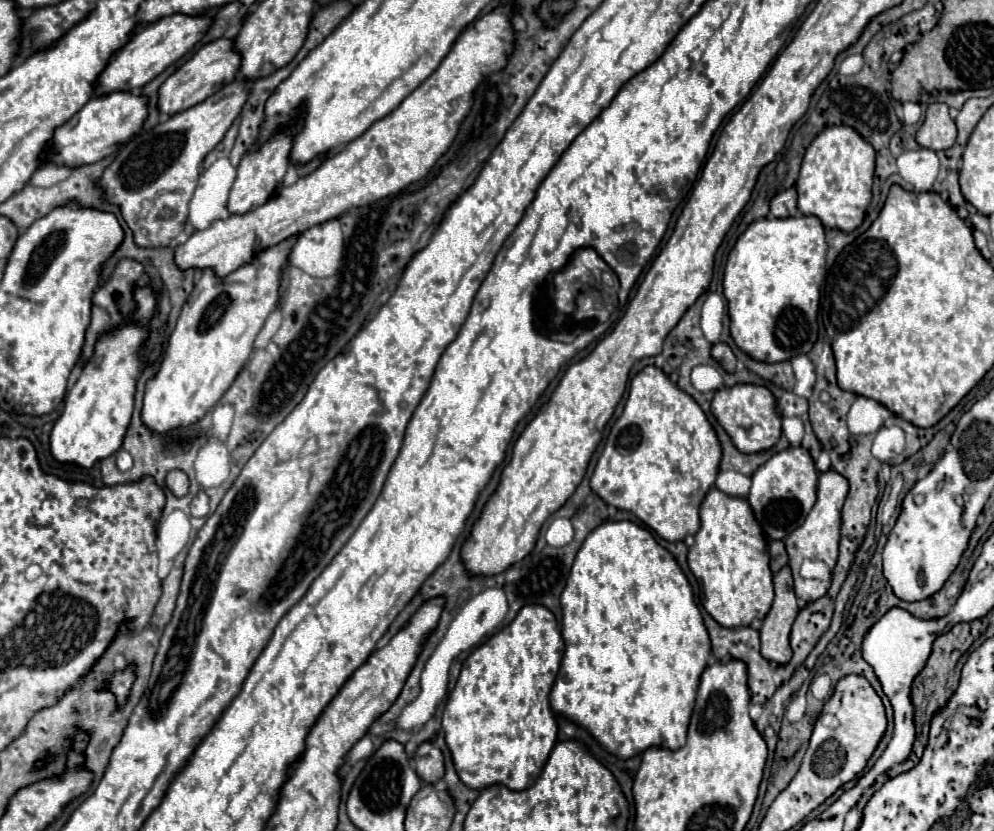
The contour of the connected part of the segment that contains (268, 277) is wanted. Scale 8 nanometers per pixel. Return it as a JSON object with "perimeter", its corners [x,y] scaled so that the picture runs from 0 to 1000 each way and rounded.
{"perimeter":[[[292,284],[260,303],[227,335],[219,335],[213,323],[203,327],[169,409],[161,445],[147,462],[143,508],[151,517],[169,520],[199,508],[235,462],[256,421],[256,409],[268,383],[280,371],[284,325],[290,318],[298,289],[300,284]]]}

